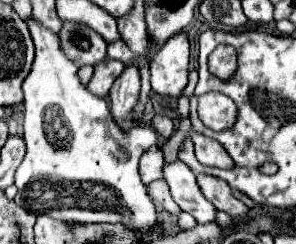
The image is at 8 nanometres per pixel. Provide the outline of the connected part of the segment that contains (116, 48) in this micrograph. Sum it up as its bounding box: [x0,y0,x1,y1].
[107,40,139,64]

